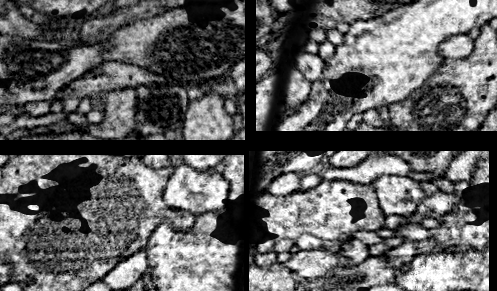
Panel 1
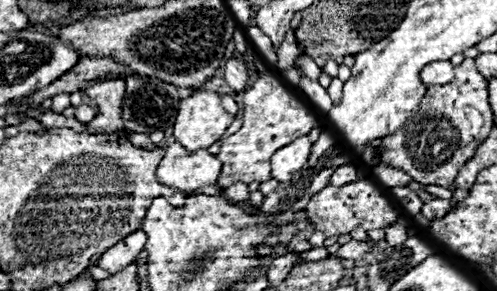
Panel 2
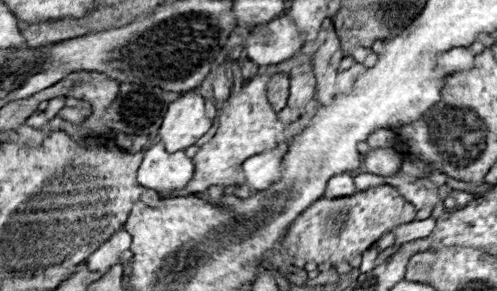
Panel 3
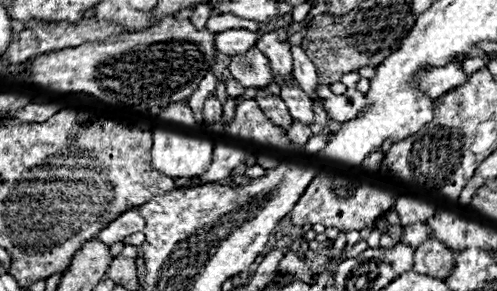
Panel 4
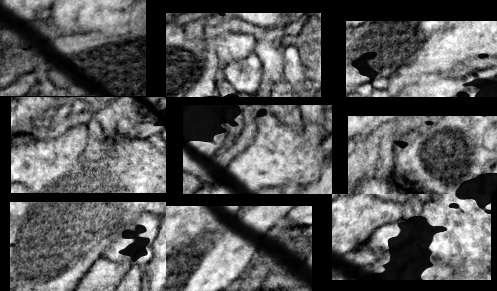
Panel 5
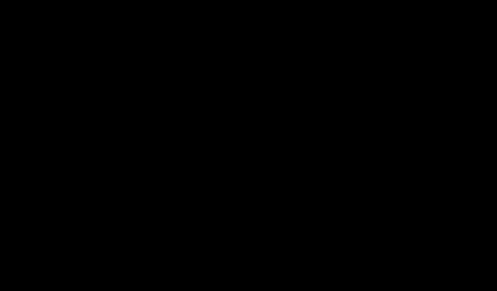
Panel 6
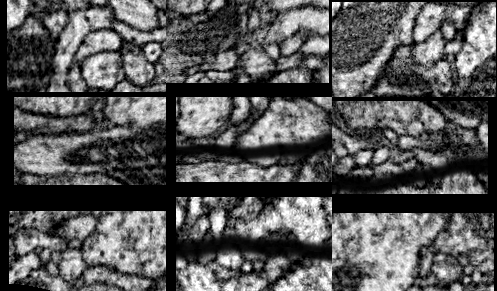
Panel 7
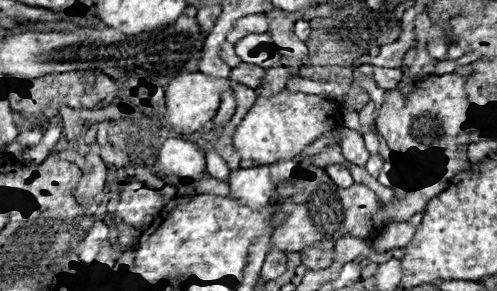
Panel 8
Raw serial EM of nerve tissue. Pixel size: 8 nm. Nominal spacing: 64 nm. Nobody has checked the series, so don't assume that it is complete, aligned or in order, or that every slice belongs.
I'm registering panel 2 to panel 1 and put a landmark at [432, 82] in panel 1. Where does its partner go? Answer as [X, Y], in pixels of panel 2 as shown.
[426, 112]

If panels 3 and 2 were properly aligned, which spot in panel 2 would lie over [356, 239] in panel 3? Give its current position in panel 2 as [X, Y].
[373, 219]

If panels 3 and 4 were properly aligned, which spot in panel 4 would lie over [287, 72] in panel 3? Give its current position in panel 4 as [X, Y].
[278, 95]

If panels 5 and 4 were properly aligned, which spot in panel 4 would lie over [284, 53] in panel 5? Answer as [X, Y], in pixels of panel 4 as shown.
[290, 52]

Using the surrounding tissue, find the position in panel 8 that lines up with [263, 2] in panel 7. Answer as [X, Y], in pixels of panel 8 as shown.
[432, 2]

